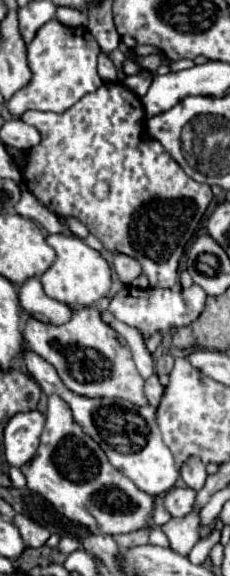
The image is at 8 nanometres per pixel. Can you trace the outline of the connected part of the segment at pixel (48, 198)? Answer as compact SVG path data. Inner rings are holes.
M105 82L63 114L29 110L21 120L41 132L41 144L27 150L27 162L23 166L23 180L31 194L57 216L73 216L81 220L93 236L97 234L107 250L137 258L153 288L173 288L177 284L179 258L187 242L193 238L213 194L209 186L189 178L157 140L143 134L145 110L141 100L121 82ZM97 182L105 182L109 186L107 198L95 198L93 186Z

